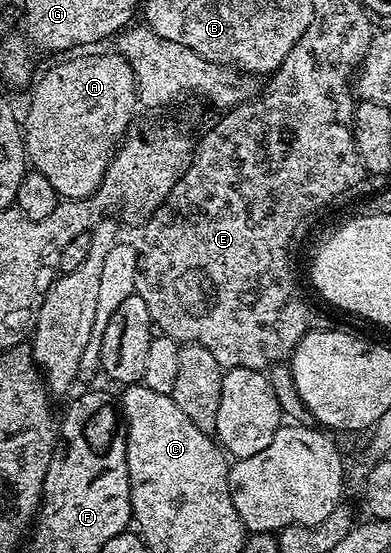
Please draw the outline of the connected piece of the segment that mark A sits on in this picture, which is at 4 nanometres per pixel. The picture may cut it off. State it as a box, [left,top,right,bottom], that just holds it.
[22,51,138,199]

